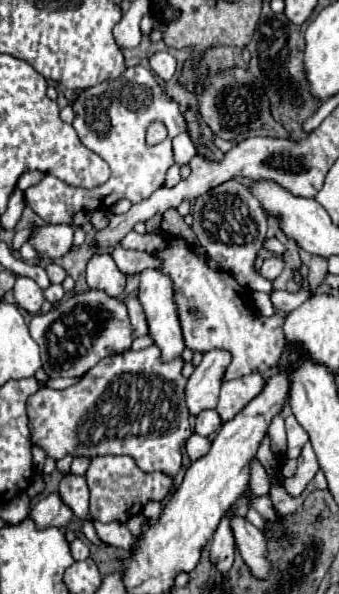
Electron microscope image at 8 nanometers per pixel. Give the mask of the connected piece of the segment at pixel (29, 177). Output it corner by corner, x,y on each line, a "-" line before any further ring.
34,170
34,172
24,172
24,174
18,178
18,184
16,184
16,186
18,186
20,190
26,190
26,188
30,188
32,184
36,184
38,180
42,180
42,176
44,176
44,174
38,172
38,170

